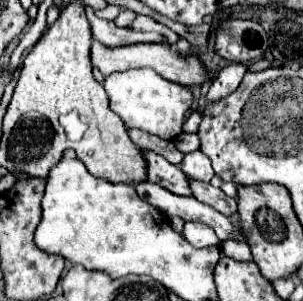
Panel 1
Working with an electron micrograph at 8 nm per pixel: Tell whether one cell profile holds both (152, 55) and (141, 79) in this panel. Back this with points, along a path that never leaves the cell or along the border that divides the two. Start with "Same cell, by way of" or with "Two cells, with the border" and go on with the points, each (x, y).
Two cells, with the border (106, 77), (116, 72), (148, 67), (162, 78), (190, 88)

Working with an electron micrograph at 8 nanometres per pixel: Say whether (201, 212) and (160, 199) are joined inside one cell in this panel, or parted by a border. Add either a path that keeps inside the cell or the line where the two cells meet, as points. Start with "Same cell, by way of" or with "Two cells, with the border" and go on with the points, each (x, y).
Same cell, by way of (180, 203)

